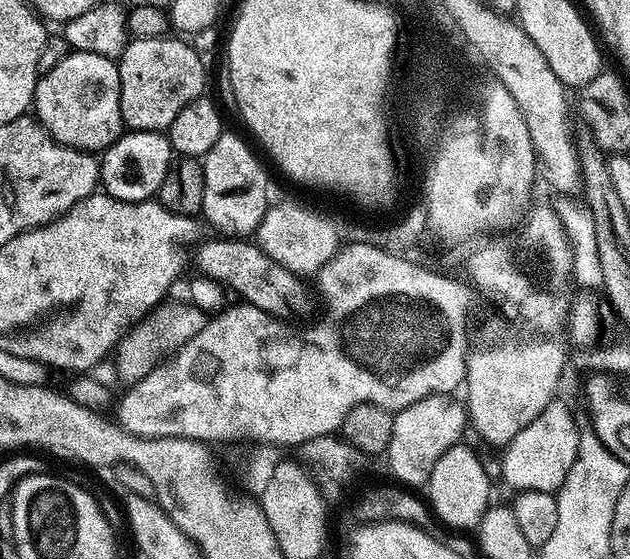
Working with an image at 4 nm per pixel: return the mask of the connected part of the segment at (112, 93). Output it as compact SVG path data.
M68 52L58 67L37 80L34 116L59 145L83 149L93 155L108 149L126 129L117 62L93 53Z

